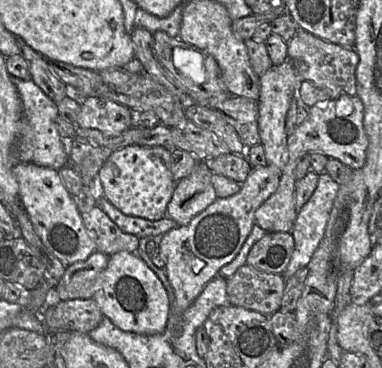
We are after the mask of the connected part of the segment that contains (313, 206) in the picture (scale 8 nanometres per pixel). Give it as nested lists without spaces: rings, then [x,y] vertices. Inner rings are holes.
[[[326,172],[319,174],[317,188],[299,210],[292,235],[295,241],[290,263],[281,275],[285,280],[307,267],[322,241],[340,185]]]

